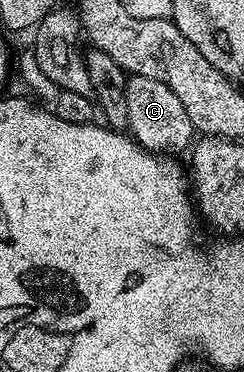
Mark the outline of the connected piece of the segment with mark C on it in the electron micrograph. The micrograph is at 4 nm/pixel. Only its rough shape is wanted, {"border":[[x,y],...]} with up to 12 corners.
{"border":[[129,75],[128,130],[157,154],[196,131],[182,101],[155,78]]}

